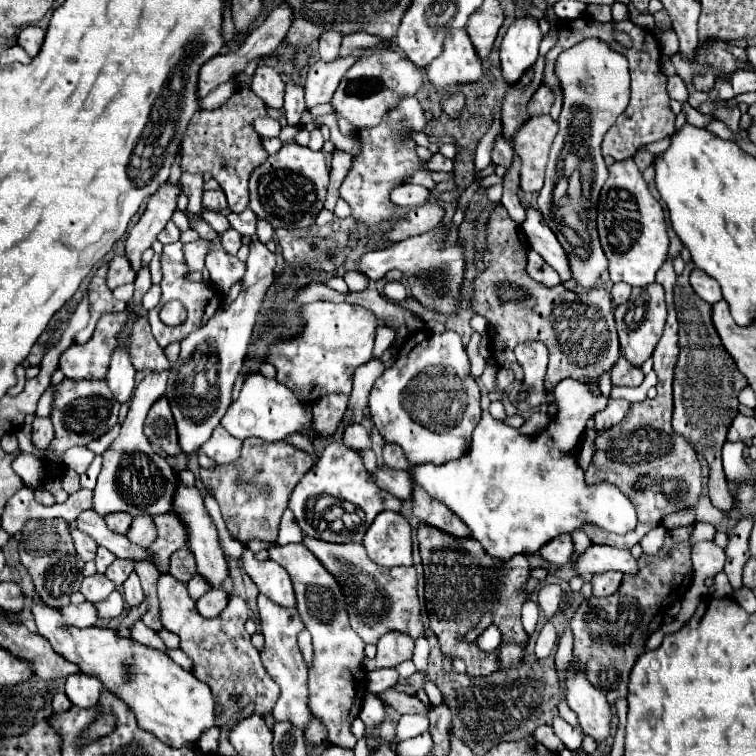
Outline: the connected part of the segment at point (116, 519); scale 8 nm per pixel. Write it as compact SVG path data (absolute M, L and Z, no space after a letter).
M110 513L110 515L104 517L104 521L106 521L106 525L108 525L110 531L126 535L128 529L130 529L130 521L132 521L132 517L130 517L128 513Z

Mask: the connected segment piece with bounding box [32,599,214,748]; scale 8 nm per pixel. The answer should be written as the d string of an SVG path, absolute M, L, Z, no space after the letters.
M32 599L32 615L34 615L34 621L38 625L38 633L50 641L54 651L58 651L70 663L74 663L80 669L80 673L94 675L96 679L100 679L100 683L110 693L120 697L132 709L132 713L136 715L138 725L142 729L146 729L148 733L154 733L162 742L179 748L186 741L198 739L204 729L214 725L214 699L212 699L212 693L210 693L208 685L198 681L190 671L176 665L164 651L146 647L146 645L142 645L142 643L138 643L130 637L120 637L114 629L108 629L108 627L80 629L80 627L74 627L74 625L66 625L62 621L60 609L48 607L40 599Z

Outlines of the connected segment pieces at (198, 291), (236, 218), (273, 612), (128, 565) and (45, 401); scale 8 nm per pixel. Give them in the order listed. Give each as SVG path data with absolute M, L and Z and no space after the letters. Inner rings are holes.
M178 241L178 243L164 245L160 263L162 263L162 283L160 283L160 287L162 287L162 299L160 299L160 303L158 303L154 309L150 309L148 321L150 321L150 325L152 325L152 335L156 337L158 345L166 347L166 345L170 345L170 343L174 343L174 341L182 341L182 339L184 339L186 335L190 335L194 329L200 329L202 325L206 325L206 321L220 309L222 295L220 295L214 287L210 287L210 285L206 285L206 283L192 283L192 281L186 281L186 279L184 279L184 275L188 273L188 269L186 269L186 263L184 263L182 243L180 243L180 241ZM172 299L178 299L178 301L186 307L188 317L186 317L184 323L180 323L180 325L176 325L176 327L166 327L166 325L160 321L158 313L160 313L160 309L162 309L162 305L166 305L166 303L172 301Z
M246 209L246 211L242 211L242 213L228 213L228 221L230 221L230 225L238 231L238 233L242 233L242 235L248 235L248 237L252 237L254 233L256 233L256 223L258 223L258 217L256 217L256 213L252 211L252 209Z
M258 595L258 611L260 611L260 625L264 635L264 649L260 651L260 659L268 675L278 683L280 697L272 709L274 721L288 721L294 727L302 729L306 733L308 723L314 719L308 705L308 667L306 661L298 649L296 635L304 629L296 607L282 607L274 601L266 599L264 595Z
M114 559L114 563L106 569L106 577L112 579L116 585L122 585L132 571L134 571L132 559Z
M50 385L44 393L42 393L42 397L40 397L40 401L38 401L38 409L36 409L36 415L40 415L40 417L46 417L46 415L50 415L50 411L52 411L52 397L54 397L54 385Z

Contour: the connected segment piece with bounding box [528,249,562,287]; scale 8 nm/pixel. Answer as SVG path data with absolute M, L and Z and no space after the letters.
M532 249L528 251L528 275L546 287L556 287L562 283L560 275Z

